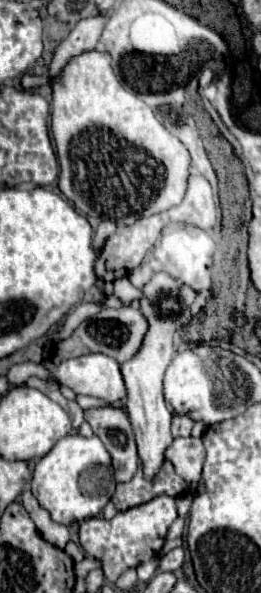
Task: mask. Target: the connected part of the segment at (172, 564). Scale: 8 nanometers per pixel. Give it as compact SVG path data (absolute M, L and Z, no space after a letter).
M174 548L170 550L162 562L160 562L160 572L176 572L184 562L184 550L182 548Z

